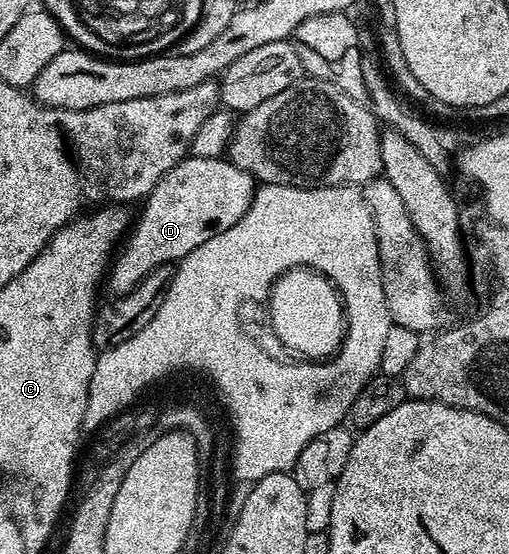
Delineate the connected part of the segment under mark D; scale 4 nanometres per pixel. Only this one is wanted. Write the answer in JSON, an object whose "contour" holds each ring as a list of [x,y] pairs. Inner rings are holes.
{"contour":[[[187,155],[180,163],[176,163],[176,167],[172,167],[172,171],[165,173],[160,183],[156,183],[154,190],[141,202],[142,214],[139,217],[137,214],[124,244],[117,250],[104,281],[105,288],[107,290],[110,288],[115,298],[124,297],[131,293],[157,265],[183,260],[189,253],[196,251],[200,243],[208,243],[208,239],[228,231],[228,227],[234,226],[235,223],[240,223],[240,219],[244,219],[252,203],[255,192],[254,176],[248,171],[242,171],[230,160],[222,157],[204,159]]]}

